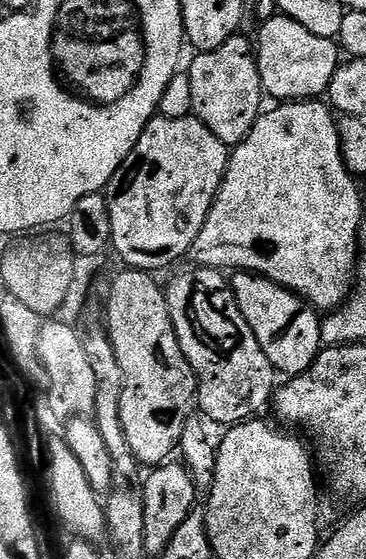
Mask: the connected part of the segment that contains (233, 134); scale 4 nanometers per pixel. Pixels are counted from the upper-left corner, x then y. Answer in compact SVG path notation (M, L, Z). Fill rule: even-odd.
M237 33L226 41L226 45L218 45L213 51L201 51L195 57L197 59L186 67L190 77L192 115L200 119L225 147L235 149L252 132L252 126L262 114L260 102L266 99L253 40L247 39L244 33Z

